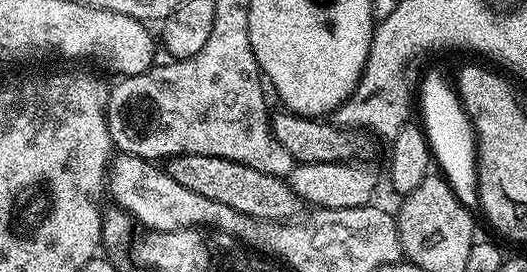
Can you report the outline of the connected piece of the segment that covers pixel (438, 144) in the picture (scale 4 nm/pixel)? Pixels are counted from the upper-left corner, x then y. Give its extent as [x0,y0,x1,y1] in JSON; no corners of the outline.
[417,70,479,212]

